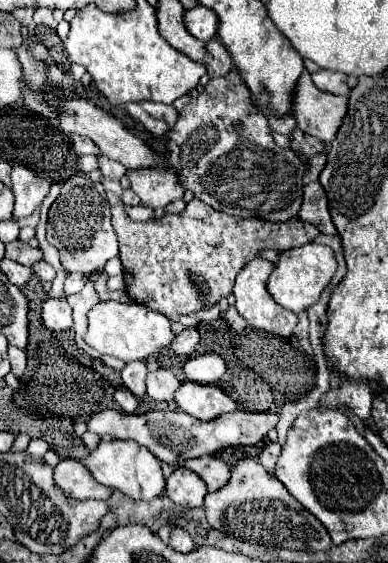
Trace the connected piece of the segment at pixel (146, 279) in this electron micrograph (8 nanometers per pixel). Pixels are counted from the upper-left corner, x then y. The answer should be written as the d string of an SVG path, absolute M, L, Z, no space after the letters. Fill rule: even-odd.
M108 193L108 203L110 203L110 209L112 209L112 227L114 227L118 243L120 243L120 259L122 259L122 265L124 265L126 291L138 303L166 315L172 321L178 321L182 315L190 315L190 313L200 309L200 295L194 291L194 285L188 277L190 273L206 277L206 283L208 283L206 303L216 303L220 297L226 297L226 295L232 293L234 277L238 275L238 271L250 259L256 257L258 251L262 251L262 249L286 251L286 249L292 249L292 247L300 247L304 243L314 241L316 235L320 233L316 225L300 221L298 217L288 219L284 223L270 223L270 221L264 221L264 219L240 219L240 217L220 213L220 211L204 205L198 199L192 199L182 213L164 215L158 221L142 221L142 223L132 221L124 213L124 207L122 207L122 201L120 201L118 195Z

